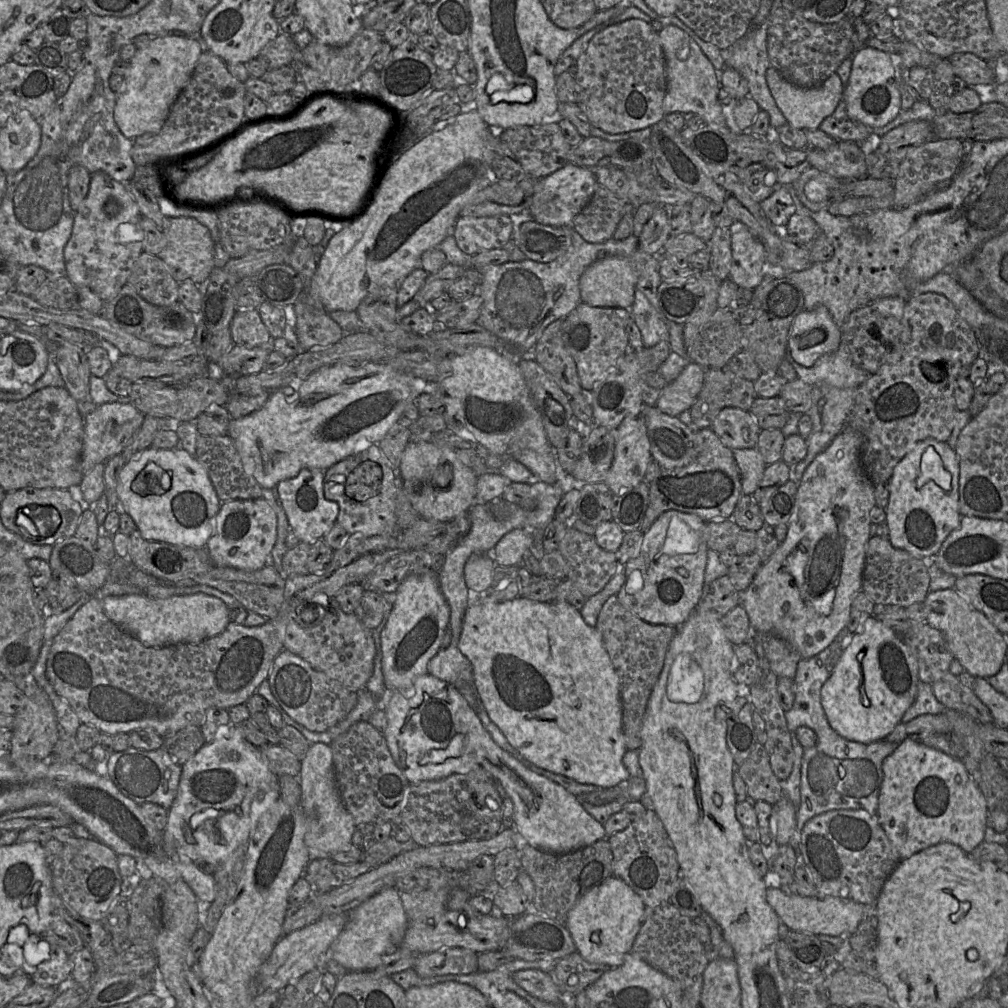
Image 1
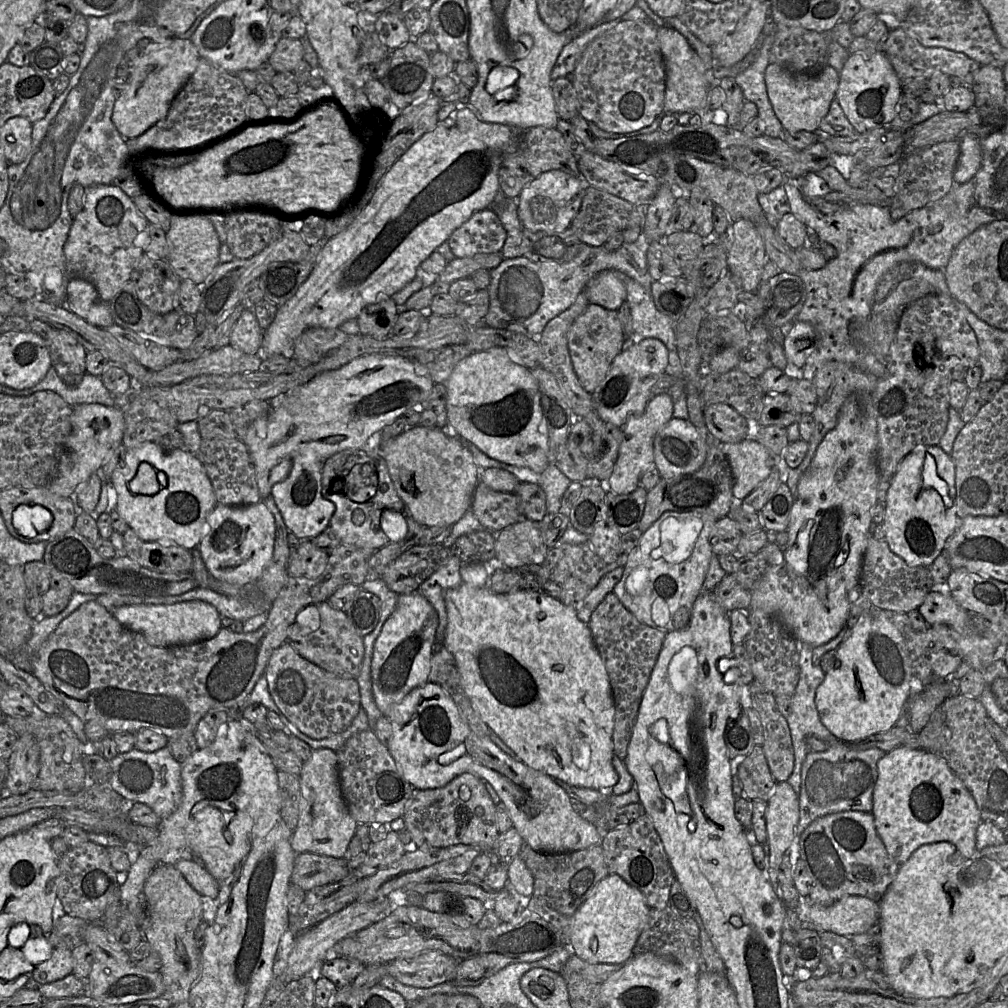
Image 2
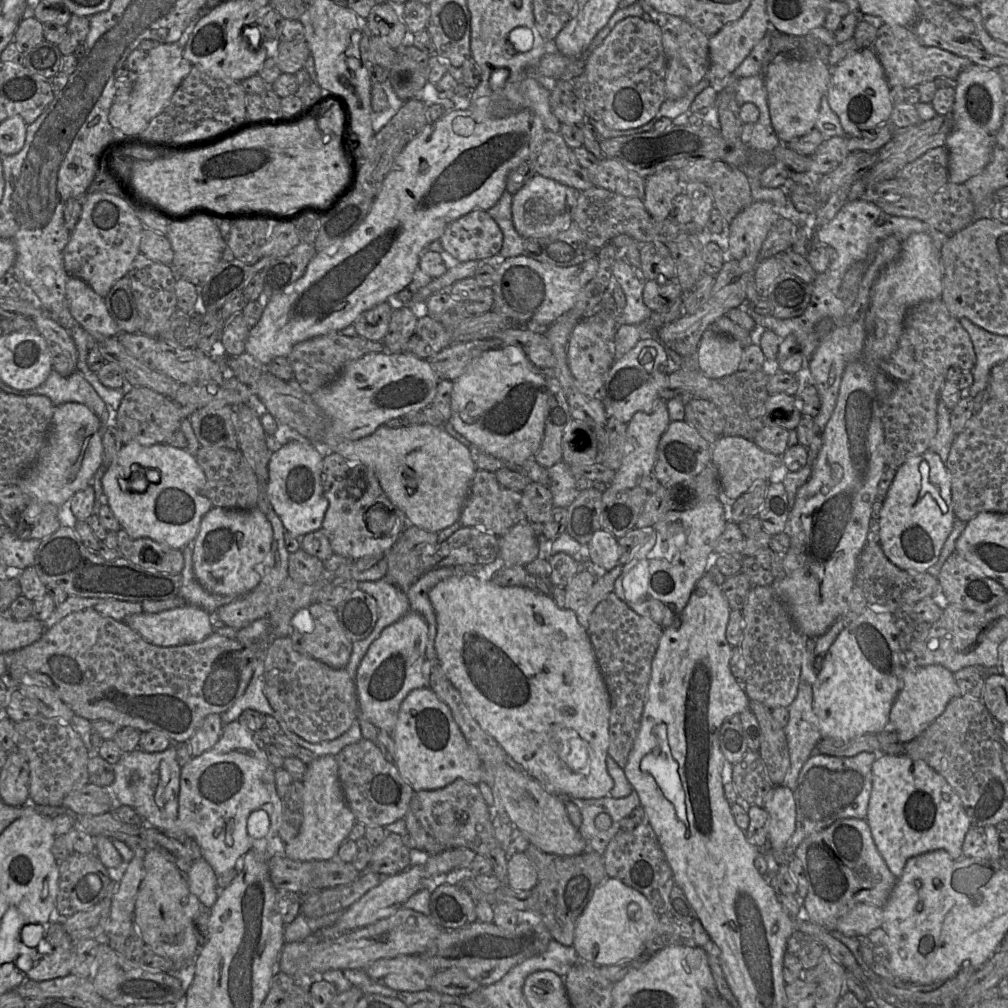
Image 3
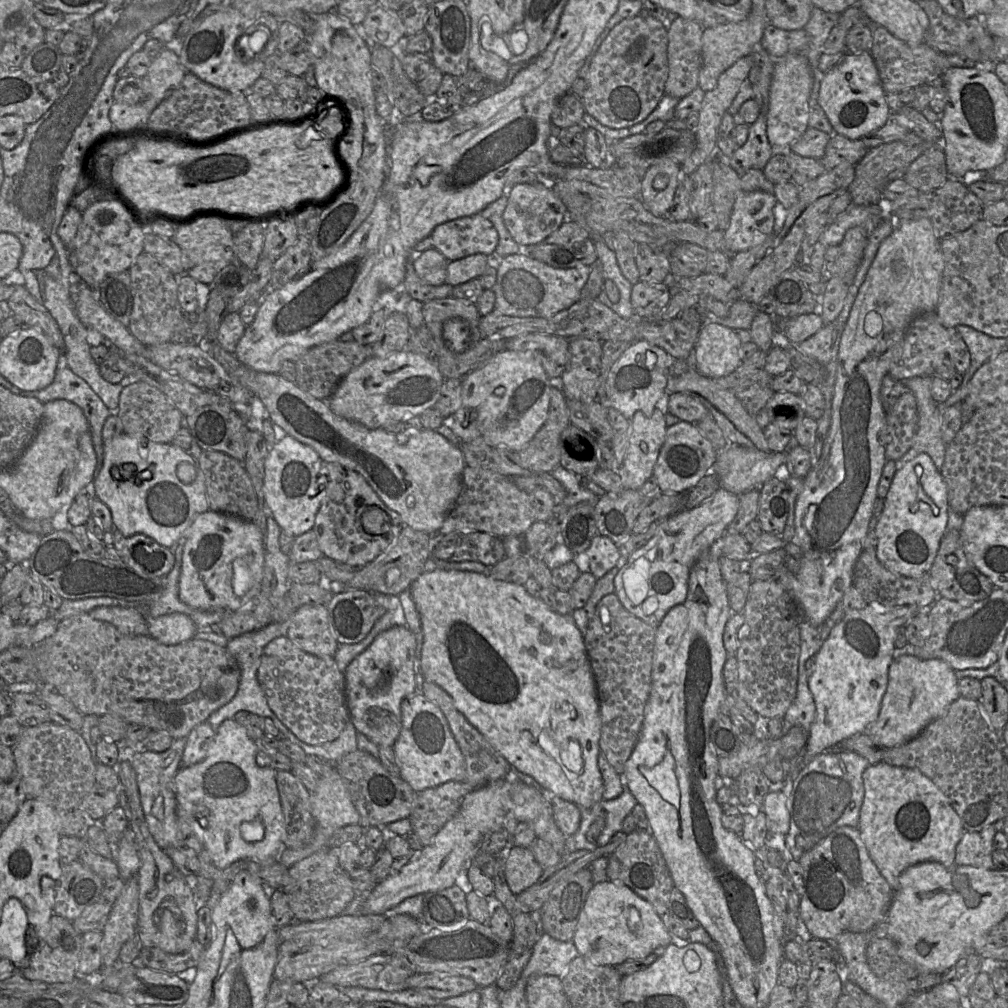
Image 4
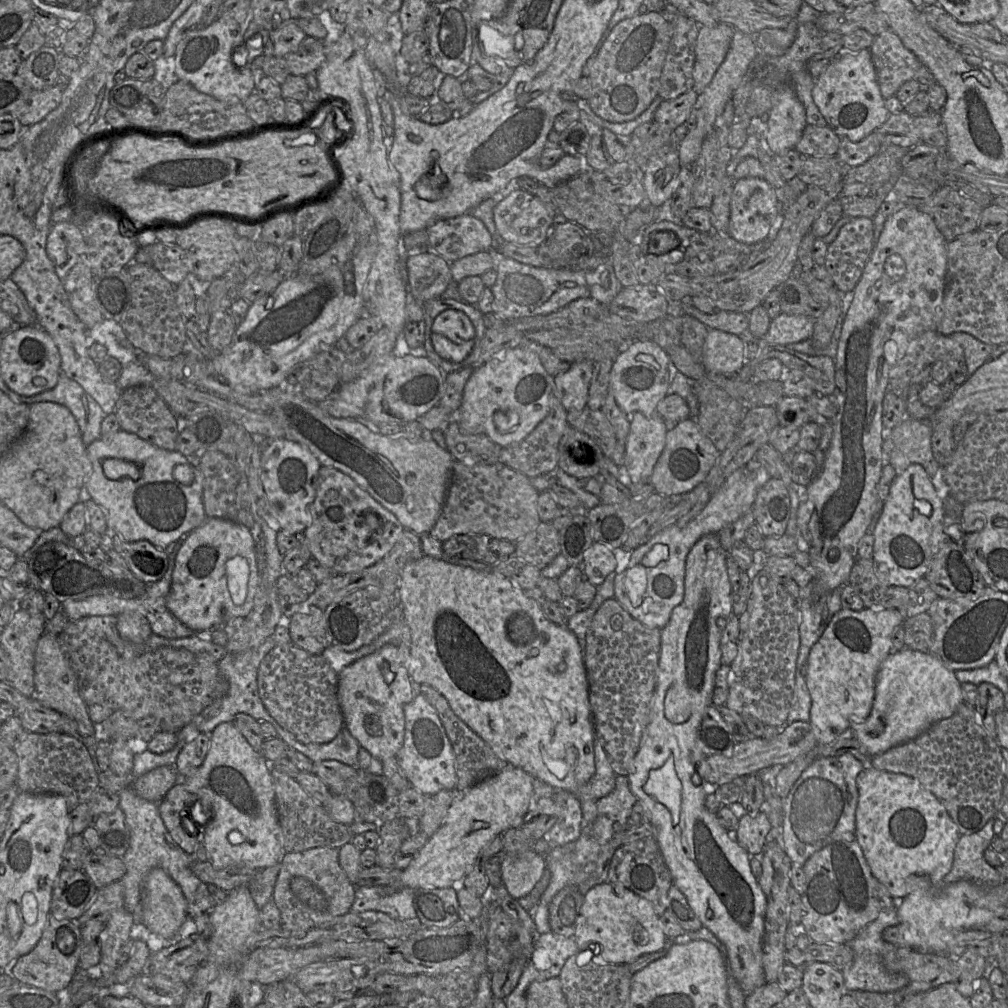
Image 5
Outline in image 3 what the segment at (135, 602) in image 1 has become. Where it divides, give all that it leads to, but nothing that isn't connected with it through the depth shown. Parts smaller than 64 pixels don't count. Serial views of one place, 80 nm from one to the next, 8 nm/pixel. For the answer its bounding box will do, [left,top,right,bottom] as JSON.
[125,605,214,647]

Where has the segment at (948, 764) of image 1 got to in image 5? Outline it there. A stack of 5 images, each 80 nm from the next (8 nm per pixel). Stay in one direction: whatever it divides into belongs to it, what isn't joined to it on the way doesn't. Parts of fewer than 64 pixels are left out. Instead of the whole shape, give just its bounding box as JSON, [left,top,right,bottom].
[855,767,961,901]

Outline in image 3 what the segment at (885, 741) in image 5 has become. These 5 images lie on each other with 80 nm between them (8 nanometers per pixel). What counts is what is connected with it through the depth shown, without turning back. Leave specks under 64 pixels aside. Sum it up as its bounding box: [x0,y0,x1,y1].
[889,665,960,744]

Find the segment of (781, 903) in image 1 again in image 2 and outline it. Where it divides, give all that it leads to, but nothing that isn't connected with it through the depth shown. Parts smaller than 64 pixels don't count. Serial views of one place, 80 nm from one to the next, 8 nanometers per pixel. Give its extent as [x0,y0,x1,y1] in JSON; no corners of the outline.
[794,895,880,936]

